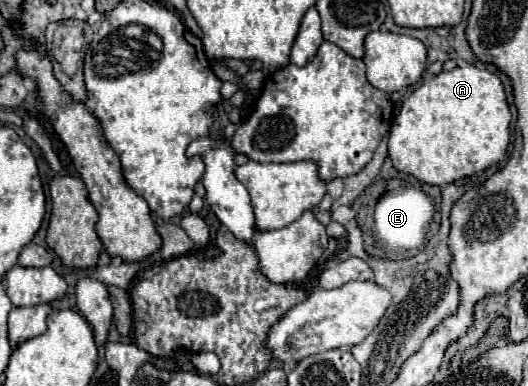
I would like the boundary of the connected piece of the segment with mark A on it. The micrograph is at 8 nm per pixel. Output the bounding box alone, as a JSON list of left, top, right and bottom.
[387,64,511,186]

